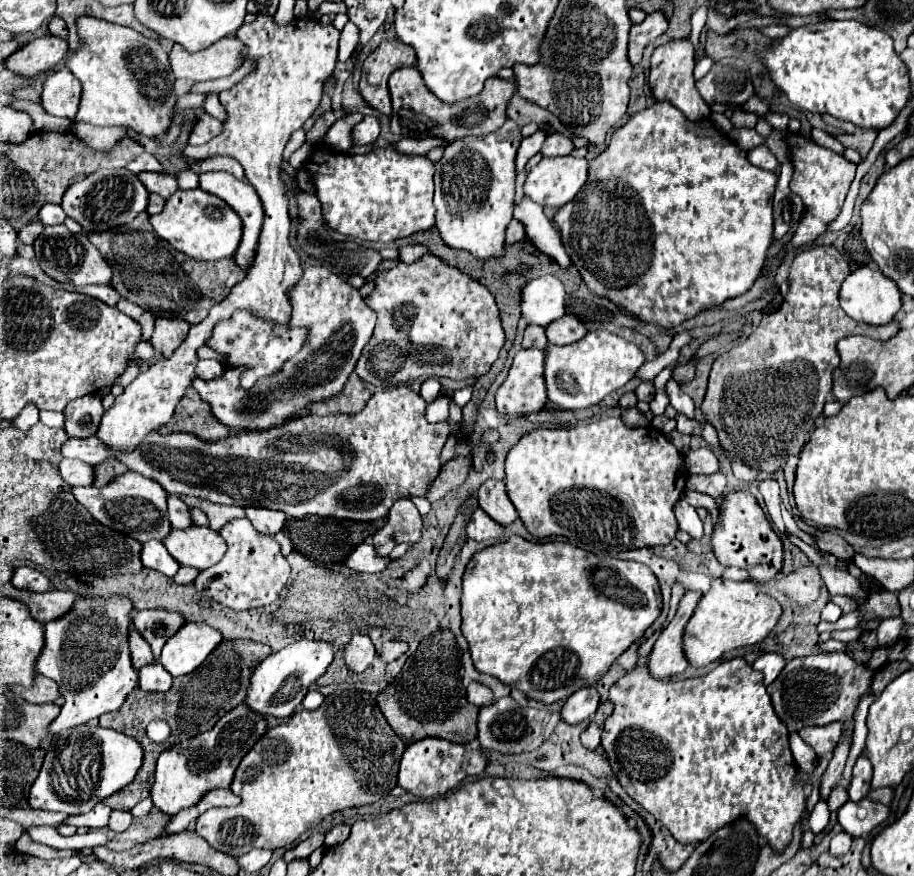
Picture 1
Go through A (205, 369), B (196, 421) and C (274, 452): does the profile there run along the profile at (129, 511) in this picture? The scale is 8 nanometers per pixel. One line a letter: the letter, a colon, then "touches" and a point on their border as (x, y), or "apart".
A: apart
B: apart
C: touches (150, 479)

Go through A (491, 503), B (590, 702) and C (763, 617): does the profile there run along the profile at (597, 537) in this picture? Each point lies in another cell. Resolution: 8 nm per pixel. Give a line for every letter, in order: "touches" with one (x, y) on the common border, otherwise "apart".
A: touches (510, 499)
B: apart
C: apart

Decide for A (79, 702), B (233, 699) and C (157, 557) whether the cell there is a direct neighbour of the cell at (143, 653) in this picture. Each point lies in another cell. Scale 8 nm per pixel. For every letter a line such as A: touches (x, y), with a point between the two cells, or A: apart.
A: touches (129, 650)
B: apart
C: apart

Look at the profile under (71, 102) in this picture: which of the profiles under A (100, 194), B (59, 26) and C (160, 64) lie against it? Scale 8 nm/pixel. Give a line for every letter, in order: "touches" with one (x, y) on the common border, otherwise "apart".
A: apart
B: apart
C: touches (81, 88)

